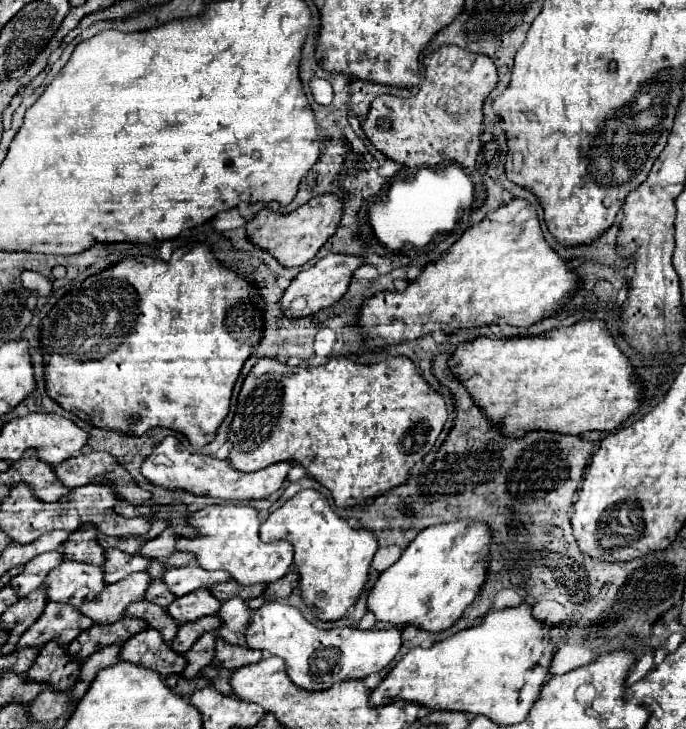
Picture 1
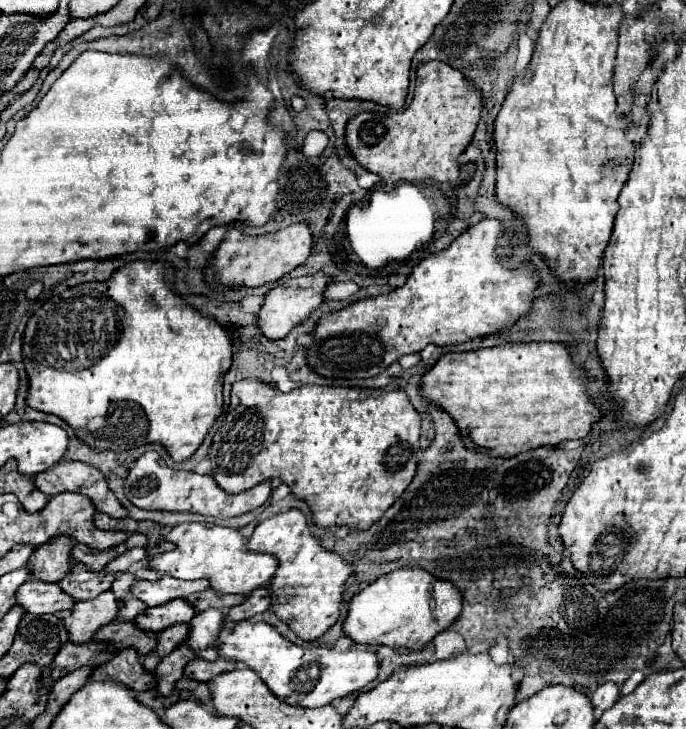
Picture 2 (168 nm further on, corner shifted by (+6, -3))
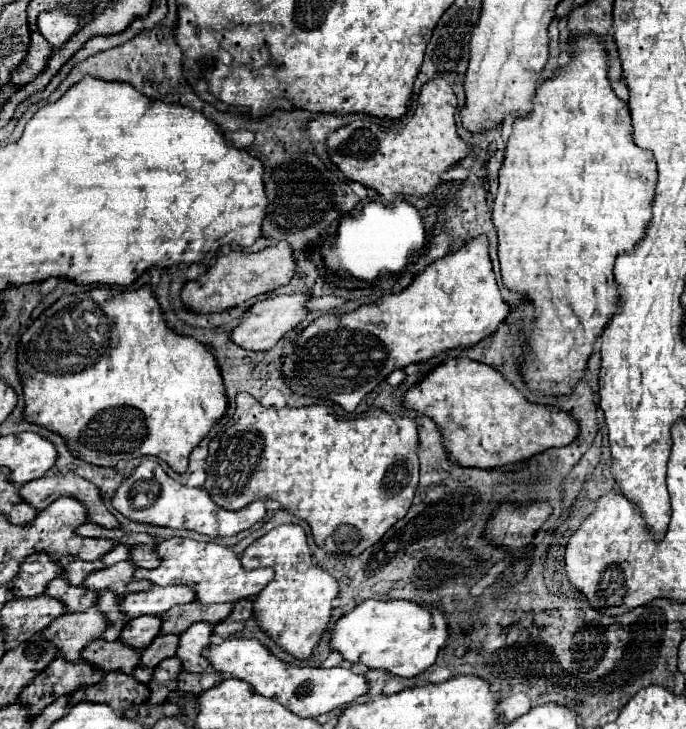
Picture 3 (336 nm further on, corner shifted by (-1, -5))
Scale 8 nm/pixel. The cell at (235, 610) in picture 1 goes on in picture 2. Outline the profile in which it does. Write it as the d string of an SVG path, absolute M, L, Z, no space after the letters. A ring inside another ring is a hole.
M215 608L199 612L189 622L189 634L185 638L185 644L195 650L197 658L217 660L219 652L215 652L215 636L219 634L221 626L223 612L217 612Z

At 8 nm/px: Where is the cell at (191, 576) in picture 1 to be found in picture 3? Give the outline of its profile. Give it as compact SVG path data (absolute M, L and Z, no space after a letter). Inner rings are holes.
M152 586L146 592L126 594L120 602L120 610L130 616L138 618L144 614L162 616L176 604L186 604L194 600L194 590L190 586Z

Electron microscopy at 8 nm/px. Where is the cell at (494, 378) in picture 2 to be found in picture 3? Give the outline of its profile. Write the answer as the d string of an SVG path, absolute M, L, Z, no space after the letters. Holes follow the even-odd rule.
M450 358L448 362L436 366L420 384L412 386L406 392L404 406L430 416L444 430L446 450L450 452L452 460L460 466L502 468L514 462L528 460L548 448L568 446L580 434L580 424L570 412L558 410L554 406L528 402L500 370L470 358Z

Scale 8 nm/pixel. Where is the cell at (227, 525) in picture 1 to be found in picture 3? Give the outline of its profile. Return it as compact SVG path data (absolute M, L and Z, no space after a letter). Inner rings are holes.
M170 538L158 546L162 564L154 570L136 568L134 578L146 578L158 586L166 584L190 584L196 590L196 600L202 604L220 604L220 602L238 602L242 598L258 596L260 590L274 578L272 568L254 568L246 570L230 546L216 542L200 542L194 538Z

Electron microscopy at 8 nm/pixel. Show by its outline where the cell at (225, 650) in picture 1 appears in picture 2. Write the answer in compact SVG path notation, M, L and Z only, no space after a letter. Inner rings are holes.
M191 660L191 664L185 666L183 674L193 678L193 680L199 680L199 682L209 682L211 678L223 674L223 672L231 672L235 670L237 664L231 662L231 660L215 660L215 662L207 662L207 660Z

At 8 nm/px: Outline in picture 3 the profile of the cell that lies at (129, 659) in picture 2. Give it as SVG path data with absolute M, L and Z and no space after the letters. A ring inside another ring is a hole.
M120 670L108 672L102 682L78 688L70 696L70 704L90 700L90 702L106 702L120 710L120 704L142 704L150 696L150 688L138 682L132 674L124 674Z

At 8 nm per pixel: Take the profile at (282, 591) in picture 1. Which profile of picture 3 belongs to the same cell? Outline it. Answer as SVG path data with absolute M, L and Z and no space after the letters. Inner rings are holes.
M246 598L246 600L236 602L232 614L226 620L222 620L222 622L216 624L214 634L218 634L220 638L228 638L228 636L244 630L246 624L248 624L248 620L254 616L252 606L254 606L254 600L252 598Z

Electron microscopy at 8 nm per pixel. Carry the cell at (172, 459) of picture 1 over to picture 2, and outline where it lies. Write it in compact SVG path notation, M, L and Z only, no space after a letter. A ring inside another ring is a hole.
M145 452L135 466L129 470L123 492L127 500L143 510L161 510L161 512L195 512L205 516L221 516L221 518L233 518L241 516L245 512L251 512L259 506L263 506L271 494L271 484L263 482L247 492L241 494L227 494L217 488L215 480L211 476L201 476L195 472L175 472L161 464L157 452Z

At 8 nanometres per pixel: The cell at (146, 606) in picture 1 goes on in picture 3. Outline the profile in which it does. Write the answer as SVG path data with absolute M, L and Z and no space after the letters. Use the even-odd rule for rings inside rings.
M96 638L82 650L82 660L102 668L104 672L122 670L130 674L140 666L140 654L142 650L132 648L120 640L106 642L104 638Z

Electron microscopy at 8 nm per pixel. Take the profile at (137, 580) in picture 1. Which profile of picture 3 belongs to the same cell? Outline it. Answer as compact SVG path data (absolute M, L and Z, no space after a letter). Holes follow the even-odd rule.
M90 608L82 614L62 614L62 618L56 618L44 630L44 634L60 648L62 658L78 662L82 648L86 648L94 638L100 638L106 628L106 614L102 614L98 608Z

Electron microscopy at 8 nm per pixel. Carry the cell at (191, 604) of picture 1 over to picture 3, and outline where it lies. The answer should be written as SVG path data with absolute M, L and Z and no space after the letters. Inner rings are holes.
M138 616L126 624L126 628L120 634L120 640L134 648L146 648L160 634L160 622L162 618L158 616Z

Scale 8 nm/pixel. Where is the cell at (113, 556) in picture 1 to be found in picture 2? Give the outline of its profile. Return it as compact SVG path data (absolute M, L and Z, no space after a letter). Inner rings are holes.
M73 564L71 572L59 580L59 588L73 600L91 600L109 590L113 576L103 572L87 572L81 564Z

